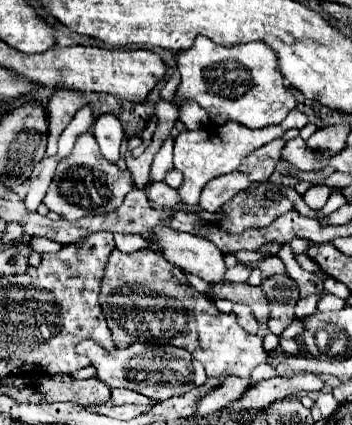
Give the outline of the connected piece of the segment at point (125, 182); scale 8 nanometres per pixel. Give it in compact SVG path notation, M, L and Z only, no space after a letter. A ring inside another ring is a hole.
M83 132L77 136L73 152L67 158L59 160L53 182L43 198L43 204L51 212L59 214L63 220L75 222L89 214L107 214L115 210L123 202L125 194L131 190L133 190L131 172L129 170L121 172L115 164L109 164L99 152L95 136L91 132Z

